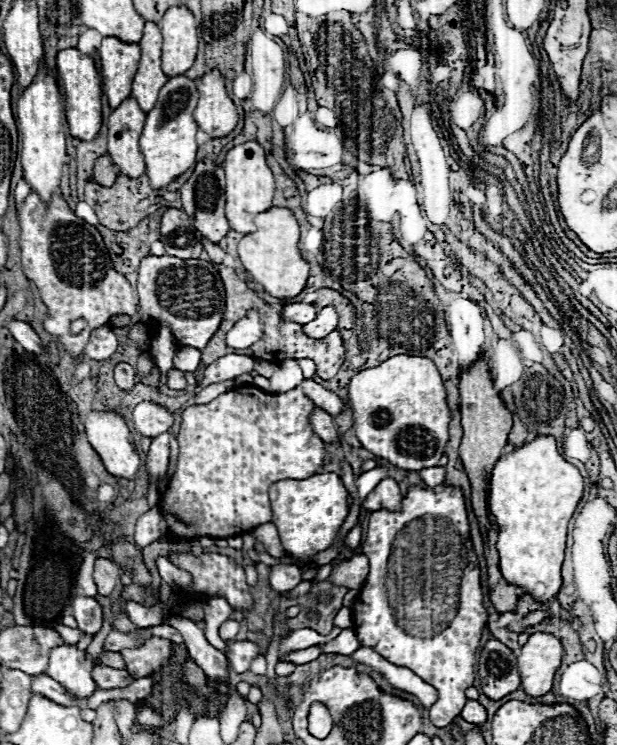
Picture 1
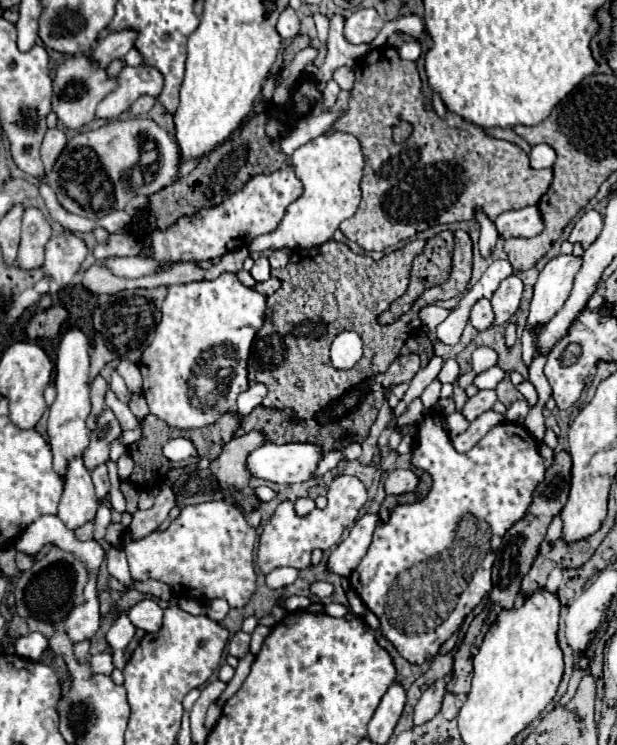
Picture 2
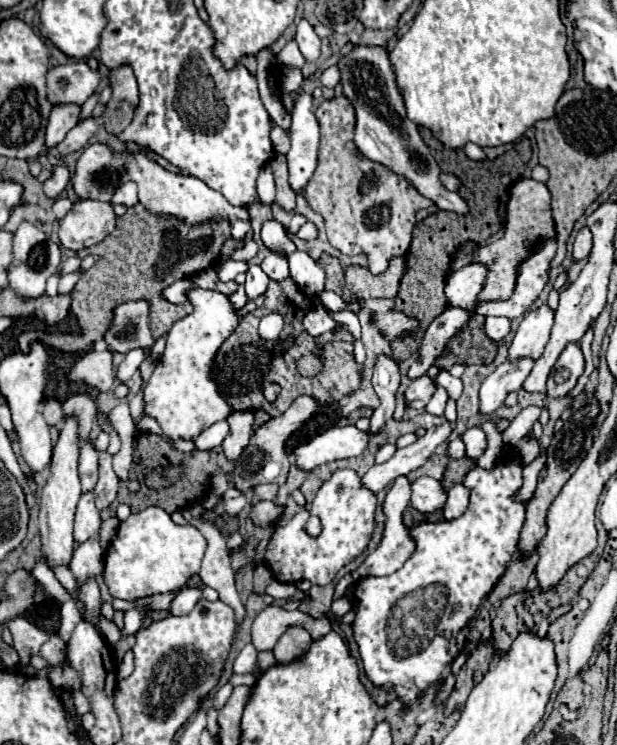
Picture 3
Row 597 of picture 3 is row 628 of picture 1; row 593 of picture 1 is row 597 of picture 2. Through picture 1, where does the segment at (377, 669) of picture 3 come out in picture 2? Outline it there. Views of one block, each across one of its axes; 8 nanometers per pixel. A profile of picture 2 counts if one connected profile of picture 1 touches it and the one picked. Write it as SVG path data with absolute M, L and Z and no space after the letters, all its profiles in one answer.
M428 410L416 424L412 466L432 476L430 492L422 500L392 508L388 520L378 520L368 554L350 574L350 584L380 618L382 634L396 650L408 662L424 664L438 654L440 644L462 626L472 608L492 590L490 570L502 538L530 508L532 492L544 480L546 468L532 434L510 422L494 426L470 452L456 452L446 430L446 416L436 410Z

